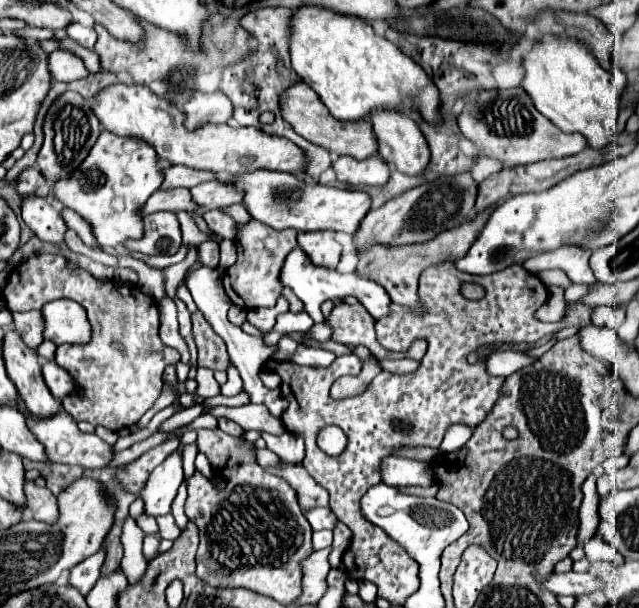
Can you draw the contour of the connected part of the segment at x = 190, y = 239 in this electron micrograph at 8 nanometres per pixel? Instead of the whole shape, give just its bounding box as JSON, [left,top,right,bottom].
[178,212,214,254]

